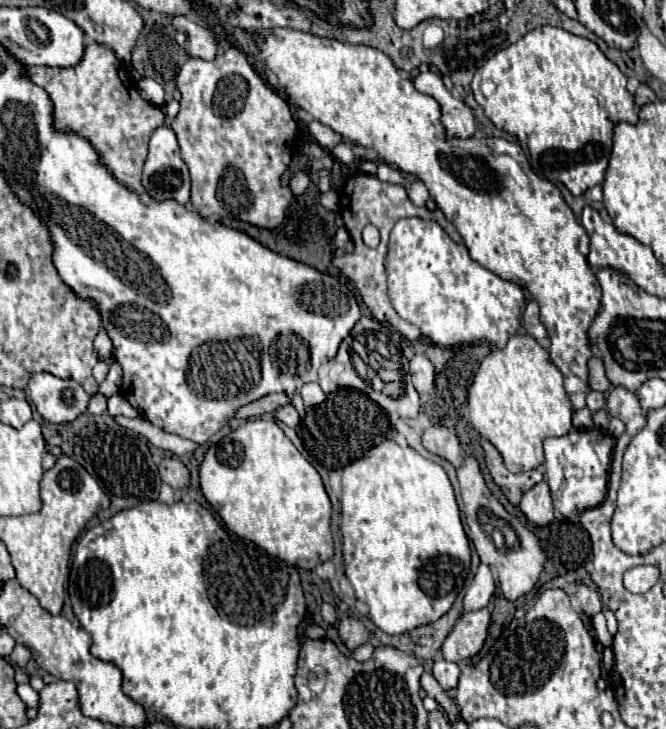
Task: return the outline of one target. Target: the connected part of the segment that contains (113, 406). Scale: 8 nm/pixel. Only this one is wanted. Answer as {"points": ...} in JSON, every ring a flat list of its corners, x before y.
{"points":[[111,396,109,400,107,400,107,412,109,412,109,416,119,416,119,414,123,414,123,416,137,416,139,412,123,398,123,396]]}

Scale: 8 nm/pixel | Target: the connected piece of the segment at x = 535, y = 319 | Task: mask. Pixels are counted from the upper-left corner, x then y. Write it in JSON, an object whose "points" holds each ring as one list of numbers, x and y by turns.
{"points":[[531,300,525,308,525,314,523,314,523,326,525,330,535,338,535,340,543,340,547,338,547,330,545,326,541,324,541,318,539,318,539,304,535,300]]}

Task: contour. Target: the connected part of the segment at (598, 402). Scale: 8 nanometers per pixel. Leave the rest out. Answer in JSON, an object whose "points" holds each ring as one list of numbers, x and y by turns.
{"points":[[589,392,587,394,587,408,591,412,597,412,597,410,603,410,605,408,605,396,601,392]]}

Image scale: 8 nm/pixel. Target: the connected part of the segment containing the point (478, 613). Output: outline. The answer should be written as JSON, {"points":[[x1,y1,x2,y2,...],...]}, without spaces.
{"points":[[475,610,471,614,463,614,457,620,457,626,453,628,453,632,447,636,447,640,443,642,443,656,445,660,451,662,461,662,467,658,473,658,485,638,487,638,487,626,489,626,489,610]]}

